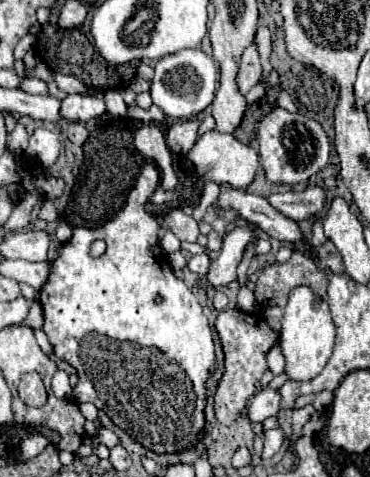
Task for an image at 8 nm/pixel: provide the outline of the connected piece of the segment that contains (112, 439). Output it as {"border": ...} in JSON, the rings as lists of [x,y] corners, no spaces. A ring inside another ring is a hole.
{"border":[[[98,420],[94,422],[96,424],[96,430],[98,430],[98,434],[96,434],[96,438],[104,444],[104,446],[108,446],[108,448],[114,448],[116,444],[118,444],[118,436],[112,432],[112,430],[108,430],[108,428],[104,428]]]}

